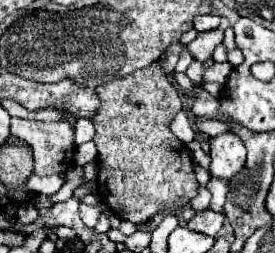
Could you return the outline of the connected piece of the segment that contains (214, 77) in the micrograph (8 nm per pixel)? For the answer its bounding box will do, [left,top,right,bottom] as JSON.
[204,61,232,85]

